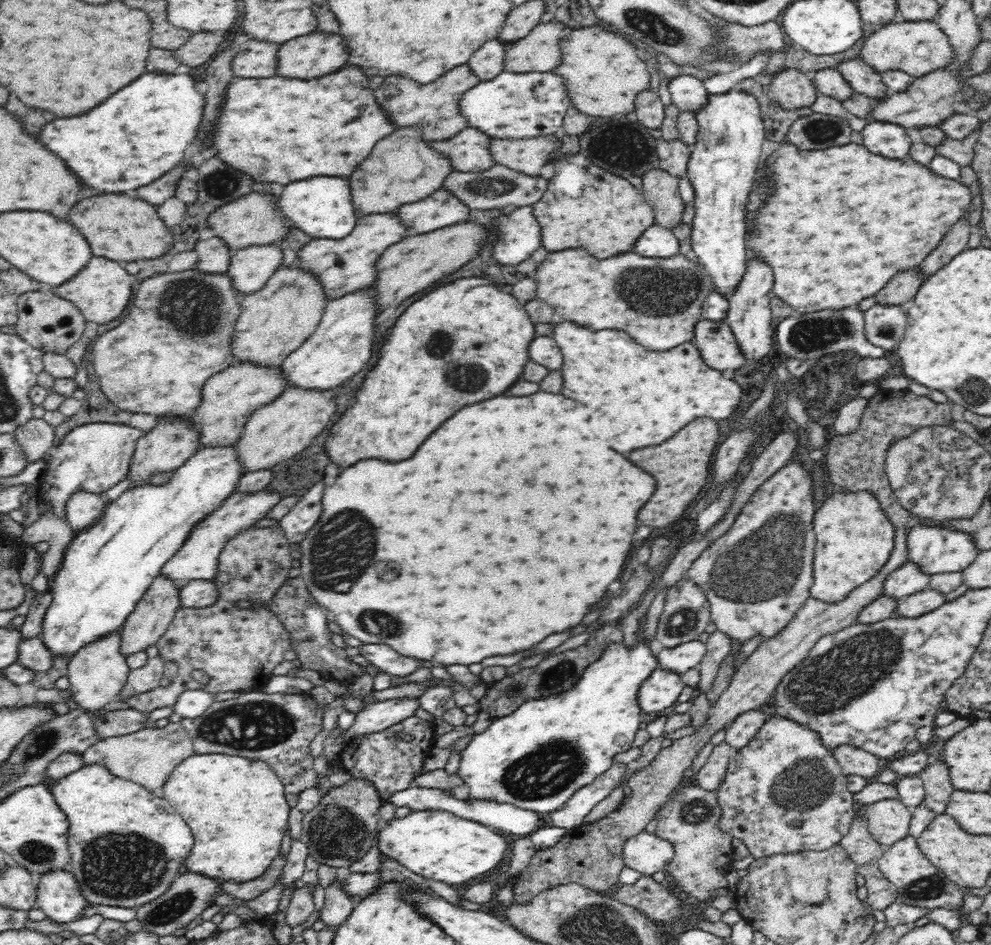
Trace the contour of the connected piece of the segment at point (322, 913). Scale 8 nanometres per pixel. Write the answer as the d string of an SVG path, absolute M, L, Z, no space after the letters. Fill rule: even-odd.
M333 882L325 888L325 901L319 910L319 920L326 927L339 927L348 920L350 914L356 907L356 901L348 897L342 889L340 883Z

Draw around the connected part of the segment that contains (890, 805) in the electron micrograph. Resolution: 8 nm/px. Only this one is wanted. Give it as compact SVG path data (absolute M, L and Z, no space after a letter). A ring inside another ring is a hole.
M886 799L866 805L864 817L871 835L885 848L909 835L911 808L900 799Z

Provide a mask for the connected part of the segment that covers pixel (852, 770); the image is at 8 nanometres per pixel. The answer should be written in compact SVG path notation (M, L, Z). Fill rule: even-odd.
M842 744L831 752L845 775L858 774L873 781L880 772L879 758L854 745Z

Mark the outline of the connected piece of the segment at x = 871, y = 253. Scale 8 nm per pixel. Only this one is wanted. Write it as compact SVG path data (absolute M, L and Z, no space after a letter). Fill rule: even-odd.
M784 141L784 143L782 143L782 146L780 146L780 147L779 147L779 148L778 148L778 149L777 149L777 150L776 150L776 151L774 151L774 152L773 152L773 153L772 153L772 154L771 154L771 155L770 155L770 156L769 156L769 157L768 157L768 158L767 158L767 168L768 168L768 172L770 172L770 176L772 176L772 178L774 178L774 188L776 188L776 190L774 190L774 194L772 194L772 198L770 198L770 200L768 200L768 204L766 204L766 206L764 206L764 208L762 208L762 210L760 210L760 216L758 216L758 232L760 232L760 234L758 234L758 236L756 236L756 238L748 238L748 240L746 240L746 248L748 248L748 250L752 250L752 252L754 252L754 256L758 256L758 258L762 258L762 260L764 260L764 262L766 262L766 264L768 264L768 266L770 266L770 268L772 268L772 270L774 270L774 280L776 280L776 284L774 284L774 288L772 288L772 292L774 292L774 294L776 294L776 296L780 296L780 298L782 298L782 300L784 300L784 302L786 302L786 304L788 304L788 306L792 306L792 308L788 308L788 311L790 311L790 312L792 312L792 313L794 313L794 314L806 314L806 313L813 313L813 312L818 312L818 310L828 310L828 308L832 308L832 310L840 310L840 308L850 308L850 306L856 306L856 304L860 304L860 302L862 302L862 300L864 300L864 298L868 298L868 296L874 296L874 294L878 294L878 292L880 292L880 290L882 290L882 288L884 288L884 286L886 286L886 282L888 282L888 280L890 280L890 278L892 278L892 276L896 276L896 274L898 274L898 272L902 272L902 270L910 270L910 268L916 268L916 266L918 266L918 264L922 264L922 260L924 260L924 258L926 258L926 256L928 256L928 254L930 254L930 252L932 252L932 250L934 250L934 248L936 248L936 246L938 246L938 242L940 242L940 240L942 240L942 238L944 238L944 236L946 236L946 232L948 232L948 230L950 230L950 226L954 226L954 224L956 224L956 222L958 222L958 220L962 220L962 218L968 218L968 212L970 212L970 204L972 204L972 194L970 194L970 190L968 190L968 188L966 188L966 186L964 186L964 184L962 184L962 182L956 182L956 180L960 180L960 179L954 179L954 178L942 178L942 176L940 176L940 175L939 175L939 174L936 174L936 173L935 173L935 172L934 172L934 171L933 171L933 170L932 170L932 169L931 169L931 168L930 168L930 167L929 167L929 165L924 165L924 164L920 164L920 163L919 163L919 162L918 162L918 161L916 161L916 160L914 160L914 159L912 159L912 158L911 158L911 157L909 157L909 156L908 156L908 157L906 157L906 158L902 158L902 159L891 159L891 158L888 158L888 157L884 157L884 156L880 156L880 155L878 155L878 154L874 154L874 153L873 153L873 152L870 152L870 151L869 151L869 149L868 149L868 148L866 148L866 147L865 147L865 146L864 146L864 145L863 145L863 144L857 144L857 143L850 143L850 144L845 144L845 145L842 145L842 146L836 146L836 147L832 147L832 148L826 148L826 150L817 150L817 151L815 151L815 150L811 150L811 151L801 151L801 150L800 150L800 149L798 149L798 147L794 147L794 145L792 145L792 144L790 144L790 143L786 143L786 142L785 142L785 141Z

